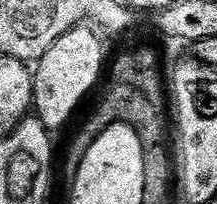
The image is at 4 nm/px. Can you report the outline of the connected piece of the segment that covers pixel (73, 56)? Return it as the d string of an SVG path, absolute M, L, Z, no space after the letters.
M80 26L61 34L61 38L57 38L57 42L53 42L49 50L45 50L34 69L33 112L49 130L63 128L74 118L75 111L94 90L95 83L103 72L103 44L99 41L100 33L90 32L89 29L90 27Z

